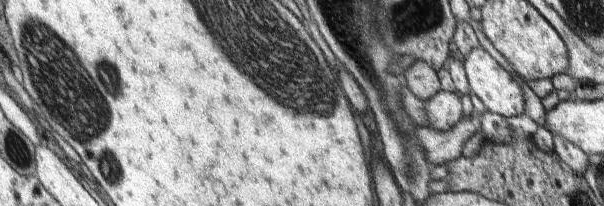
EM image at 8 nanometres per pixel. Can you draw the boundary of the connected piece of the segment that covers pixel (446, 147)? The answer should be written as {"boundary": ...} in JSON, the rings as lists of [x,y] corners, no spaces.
{"boundary":[[[473,110],[468,118],[462,119],[450,130],[436,130],[436,128],[418,125],[416,136],[418,136],[422,148],[426,150],[428,162],[439,165],[462,158],[462,146],[466,144],[466,140],[477,132],[482,132],[480,130],[482,115]]]}

